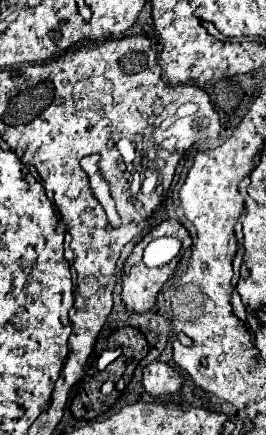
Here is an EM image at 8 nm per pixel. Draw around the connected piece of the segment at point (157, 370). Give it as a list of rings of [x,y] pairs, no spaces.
[[[155,360],[143,368],[143,384],[153,398],[161,398],[161,396],[179,392],[183,378],[169,364]]]

